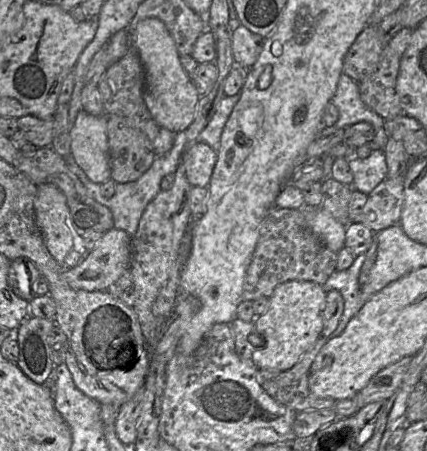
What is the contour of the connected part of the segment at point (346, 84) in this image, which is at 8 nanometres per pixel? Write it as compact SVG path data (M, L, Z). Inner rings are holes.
M342 73L331 101L339 110L339 118L333 127L324 127L320 136L329 136L338 129L345 129L359 122L368 122L375 132L372 140L375 150L384 150L389 139L384 130L385 120L363 103L358 82Z

